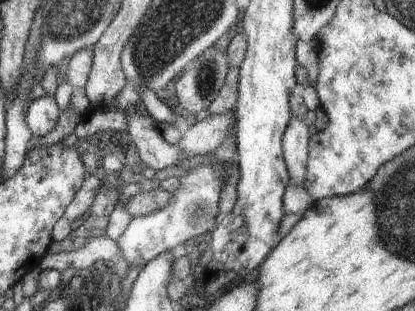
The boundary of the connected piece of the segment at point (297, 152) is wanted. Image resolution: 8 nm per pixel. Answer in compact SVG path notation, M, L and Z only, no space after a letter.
M292 116L282 139L284 158L290 173L289 183L305 185L309 161L309 128L304 118Z

